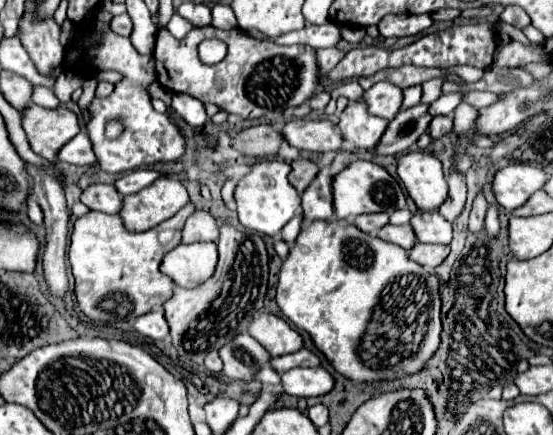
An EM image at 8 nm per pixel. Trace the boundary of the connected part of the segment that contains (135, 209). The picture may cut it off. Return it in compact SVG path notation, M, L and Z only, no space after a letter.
M160 178L142 192L126 196L120 216L128 230L144 232L172 218L186 204L190 204L190 198L180 180Z

